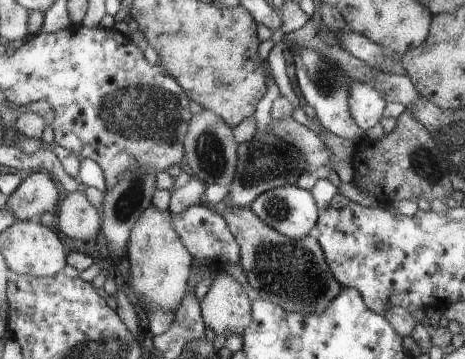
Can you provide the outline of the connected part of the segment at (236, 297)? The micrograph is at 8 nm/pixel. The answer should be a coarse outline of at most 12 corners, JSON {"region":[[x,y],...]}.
{"region":[[221,274],[200,302],[215,334],[241,335],[253,320],[249,293]]}

